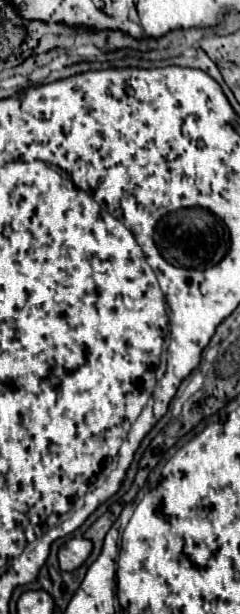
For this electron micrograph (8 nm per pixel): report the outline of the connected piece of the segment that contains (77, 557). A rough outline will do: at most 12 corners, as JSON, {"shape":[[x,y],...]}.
{"shape":[[87,538],[59,550],[61,570],[77,570],[93,550]]}

